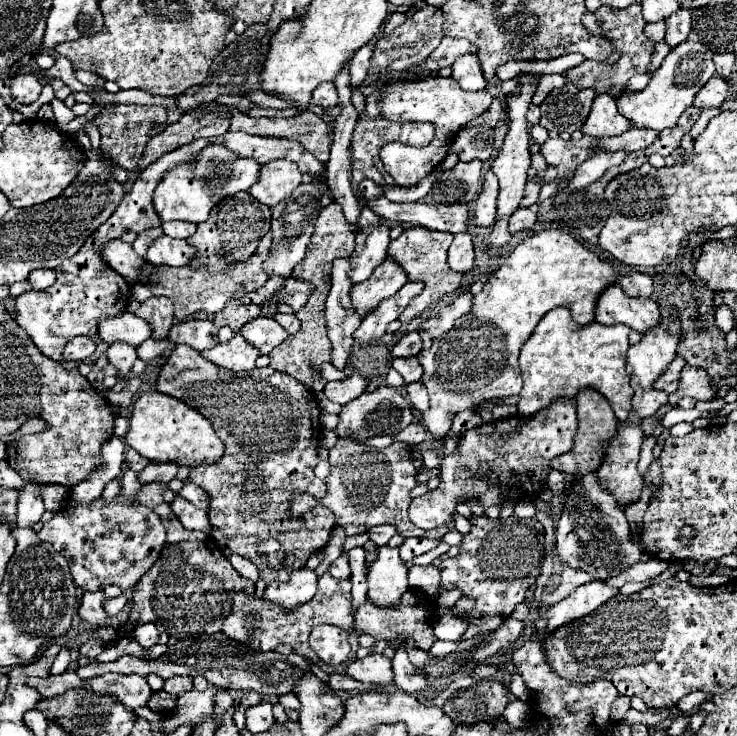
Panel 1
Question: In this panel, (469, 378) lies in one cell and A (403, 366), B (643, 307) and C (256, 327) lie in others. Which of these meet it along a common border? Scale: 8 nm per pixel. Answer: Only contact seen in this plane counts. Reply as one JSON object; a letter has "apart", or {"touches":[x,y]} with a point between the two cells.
{"A":{"touches":[421,366]},"B":{"touches":[599,297]},"C":"apart"}

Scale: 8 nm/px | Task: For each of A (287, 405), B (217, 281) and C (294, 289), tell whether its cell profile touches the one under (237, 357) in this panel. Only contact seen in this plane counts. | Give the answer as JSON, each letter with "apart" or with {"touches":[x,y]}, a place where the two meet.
{"A":{"touches":[224,366]},"B":"apart","C":"apart"}

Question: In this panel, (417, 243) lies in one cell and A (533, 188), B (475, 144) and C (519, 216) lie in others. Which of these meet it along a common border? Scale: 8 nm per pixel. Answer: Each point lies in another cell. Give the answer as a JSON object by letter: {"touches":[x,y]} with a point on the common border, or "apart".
{"A":"apart","B":"apart","C":"apart"}

